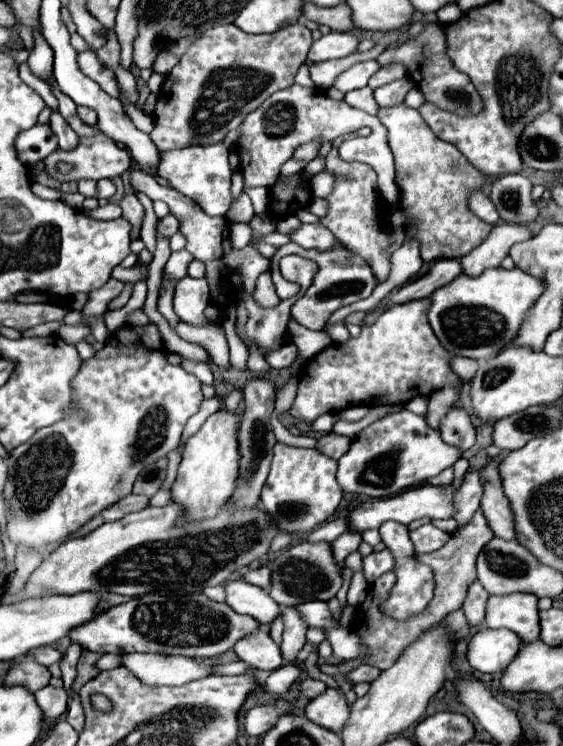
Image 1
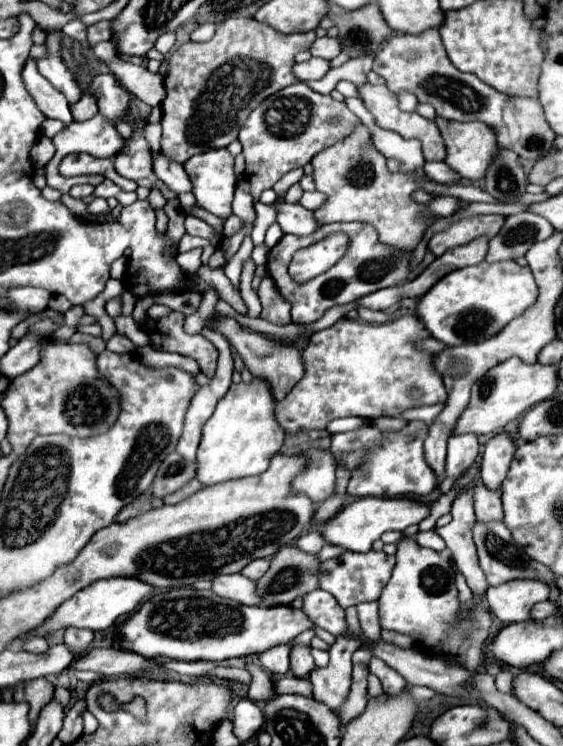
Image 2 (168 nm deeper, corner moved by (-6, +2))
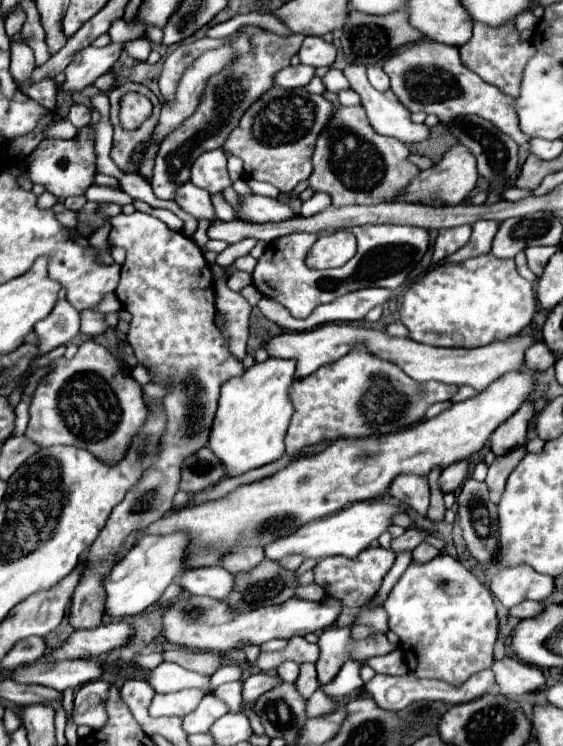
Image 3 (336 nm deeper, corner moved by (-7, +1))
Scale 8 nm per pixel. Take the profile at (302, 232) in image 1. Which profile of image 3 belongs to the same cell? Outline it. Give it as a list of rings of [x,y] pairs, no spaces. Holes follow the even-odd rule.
[[[248,193],[248,195],[240,195],[240,209],[236,217],[250,223],[268,223],[268,221],[292,219],[294,211],[290,205],[282,203],[280,199]]]

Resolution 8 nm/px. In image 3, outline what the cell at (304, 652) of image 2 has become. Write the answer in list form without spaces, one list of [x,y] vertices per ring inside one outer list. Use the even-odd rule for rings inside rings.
[[[304,663],[300,665],[300,675],[298,675],[298,681],[296,681],[296,689],[298,693],[308,701],[310,695],[320,687],[318,683],[318,677],[316,677],[316,667],[312,663]]]

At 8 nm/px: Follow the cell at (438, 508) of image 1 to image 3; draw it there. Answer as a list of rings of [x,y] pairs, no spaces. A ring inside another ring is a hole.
[[[360,501],[360,503],[354,503],[354,505],[338,511],[336,515],[310,521],[310,523],[302,525],[300,529],[296,529],[294,533],[272,541],[270,545],[264,547],[264,555],[270,561],[280,561],[286,555],[302,555],[306,559],[308,557],[324,559],[324,557],[332,557],[332,555],[356,557],[360,551],[370,547],[372,541],[376,541],[392,525],[390,519],[394,513],[402,513],[402,509],[396,505],[388,505],[384,501],[370,501],[370,503]]]

